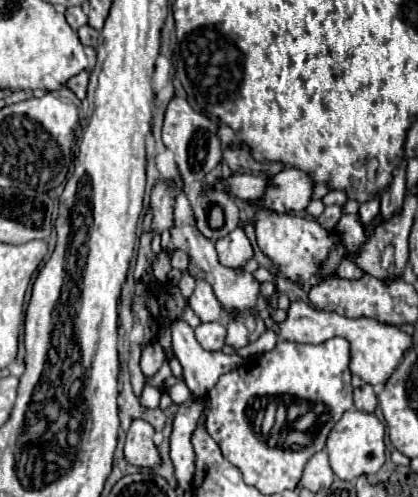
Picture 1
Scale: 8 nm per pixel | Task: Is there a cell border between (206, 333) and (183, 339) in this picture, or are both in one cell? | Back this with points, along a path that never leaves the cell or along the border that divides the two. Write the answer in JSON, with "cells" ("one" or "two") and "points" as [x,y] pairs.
{"cells":"two","points":[[194,330],[195,337],[197,338],[197,341],[201,344],[201,347],[203,347],[203,349],[212,352],[222,351]]}

